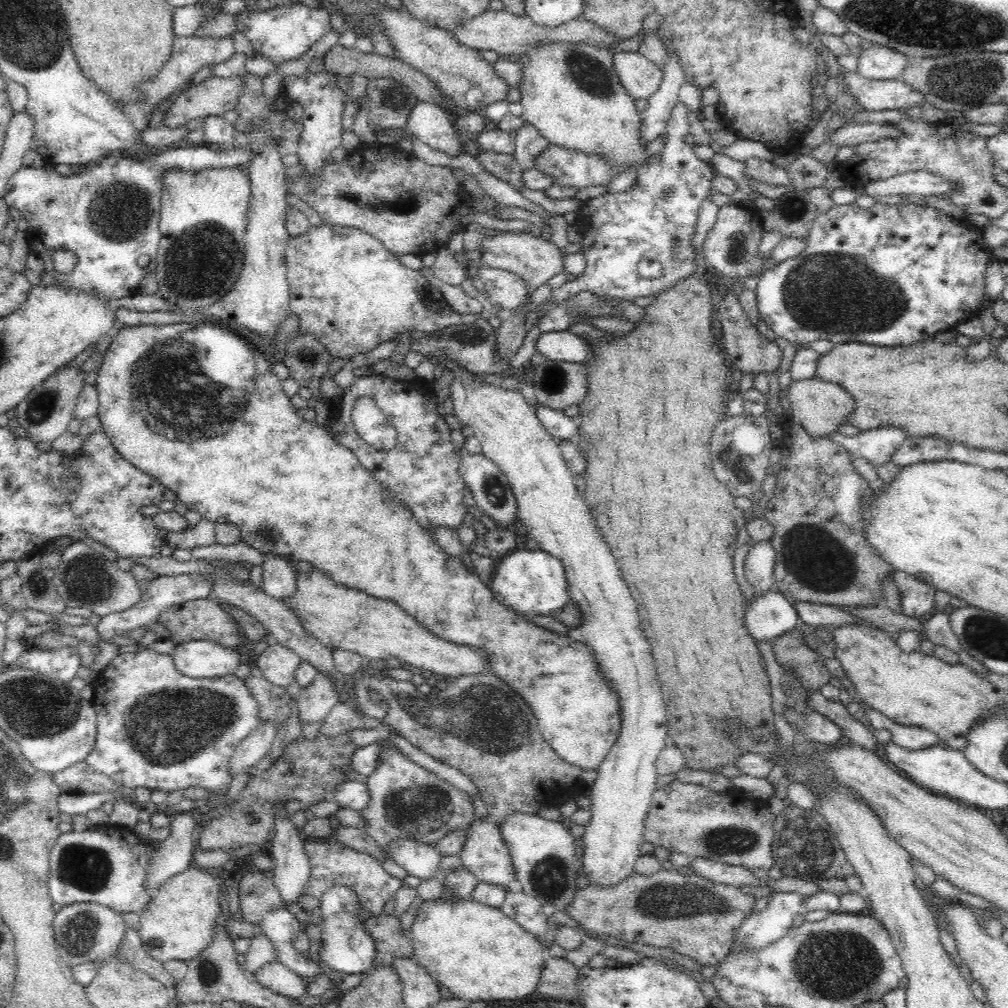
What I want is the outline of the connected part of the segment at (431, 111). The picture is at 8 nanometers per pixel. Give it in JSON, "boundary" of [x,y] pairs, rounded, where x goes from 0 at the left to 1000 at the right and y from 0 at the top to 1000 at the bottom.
{"boundary":[[[414,98],[409,105],[409,111],[403,117],[401,127],[421,143],[447,156],[458,152],[459,141],[454,140],[448,120],[444,118],[441,108],[436,104]]]}

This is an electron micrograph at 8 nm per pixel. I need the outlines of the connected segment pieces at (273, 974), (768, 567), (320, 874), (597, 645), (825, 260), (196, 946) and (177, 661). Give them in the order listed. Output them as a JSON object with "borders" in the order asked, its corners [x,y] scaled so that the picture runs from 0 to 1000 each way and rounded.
{"borders":[[[[274,952],[258,959],[250,966],[262,980],[288,990],[298,990],[305,985],[306,973],[286,962],[286,959],[279,954]]],[[[747,537],[739,551],[737,567],[746,581],[752,581],[757,588],[766,585],[770,547],[762,537]]],[[[303,831],[301,837],[309,858],[309,867],[294,897],[304,905],[314,905],[317,908],[317,895],[319,895],[320,887],[331,879],[341,879],[353,886],[357,900],[367,906],[367,911],[375,911],[380,907],[383,895],[391,892],[392,887],[399,879],[398,874],[384,867],[371,850],[345,839],[339,839],[330,831]]],[[[450,359],[439,360],[444,367],[450,367],[454,373],[446,383],[446,394],[450,400],[451,413],[459,422],[466,423],[470,435],[476,438],[477,449],[486,455],[502,474],[513,497],[513,514],[520,522],[523,534],[531,536],[534,545],[558,557],[560,573],[563,578],[563,595],[567,596],[577,612],[577,619],[563,627],[566,635],[585,642],[589,656],[597,672],[605,678],[605,682],[613,689],[615,699],[615,726],[609,740],[596,756],[593,770],[587,776],[585,796],[585,815],[580,819],[578,829],[579,848],[576,850],[577,864],[585,872],[585,876],[595,880],[607,880],[619,874],[622,868],[630,865],[630,856],[635,851],[635,840],[639,834],[639,818],[643,803],[654,768],[651,755],[655,745],[663,737],[661,704],[655,690],[655,677],[651,673],[649,655],[645,649],[645,639],[635,623],[635,611],[631,605],[631,597],[625,591],[623,581],[619,579],[611,556],[603,544],[603,539],[596,531],[590,512],[584,505],[581,494],[569,480],[570,471],[565,468],[553,437],[548,434],[534,418],[528,405],[512,387],[501,387],[501,383],[485,383],[477,379],[469,379],[467,371],[460,369]]],[[[852,200],[839,203],[828,203],[820,210],[813,211],[806,221],[800,236],[800,246],[786,256],[772,260],[767,266],[758,267],[752,273],[750,286],[748,288],[752,317],[763,322],[769,333],[778,335],[789,345],[802,343],[808,337],[821,337],[827,341],[837,339],[856,339],[859,341],[873,342],[877,344],[901,343],[915,339],[929,329],[937,329],[947,325],[954,319],[970,313],[970,306],[976,298],[976,271],[978,263],[985,253],[976,243],[975,227],[965,225],[958,218],[956,223],[948,222],[944,215],[938,214],[935,209],[923,203],[909,204],[906,201],[898,203],[879,203],[872,200]]],[[[188,861],[167,871],[163,879],[155,883],[145,903],[139,907],[140,913],[137,921],[140,938],[147,948],[161,956],[170,952],[188,953],[196,948],[197,944],[210,935],[212,919],[216,917],[219,910],[217,887],[222,871],[222,868],[214,867],[212,864]]],[[[206,635],[176,639],[170,650],[177,667],[195,674],[230,669],[237,661],[234,643],[220,642]]]]}

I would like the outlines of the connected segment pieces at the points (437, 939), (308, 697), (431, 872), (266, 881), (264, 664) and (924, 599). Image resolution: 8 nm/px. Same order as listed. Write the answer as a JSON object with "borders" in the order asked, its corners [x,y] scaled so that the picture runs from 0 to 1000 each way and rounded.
{"borders":[[[[438,890],[425,893],[415,901],[413,912],[408,919],[410,953],[420,958],[433,974],[446,981],[451,990],[463,994],[473,992],[509,992],[533,983],[537,965],[542,953],[542,945],[534,931],[522,925],[508,911],[501,909],[496,902],[452,890]]],[[[314,668],[312,677],[301,683],[292,694],[298,722],[308,717],[319,718],[332,698],[335,698],[335,689],[329,674]]],[[[391,833],[387,837],[387,849],[404,866],[417,874],[427,874],[438,862],[438,848],[428,837],[413,833]]],[[[256,863],[244,867],[237,875],[239,915],[258,917],[268,904],[284,901],[277,883],[272,880],[269,868]]],[[[272,636],[255,654],[261,672],[272,681],[285,682],[293,676],[293,667],[299,658],[298,652]]],[[[889,565],[886,567],[886,575],[892,587],[893,608],[917,615],[930,606],[927,600],[929,584],[925,580]]]]}

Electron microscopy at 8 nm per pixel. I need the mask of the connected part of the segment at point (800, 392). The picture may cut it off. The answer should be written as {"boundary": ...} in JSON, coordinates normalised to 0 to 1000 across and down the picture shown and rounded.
{"boundary":[[[808,375],[788,378],[782,383],[782,398],[786,418],[797,424],[806,434],[816,435],[824,430],[830,430],[830,424],[838,421],[838,416],[847,407],[847,397],[841,389],[831,381],[810,377]]]}

